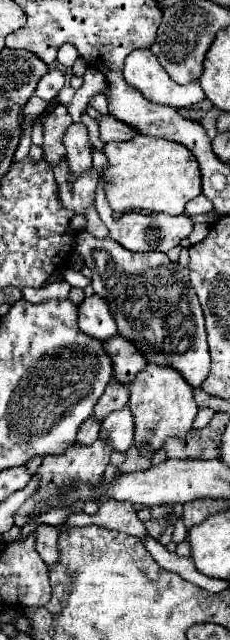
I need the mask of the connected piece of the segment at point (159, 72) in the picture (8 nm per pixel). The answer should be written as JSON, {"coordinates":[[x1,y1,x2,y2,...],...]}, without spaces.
{"coordinates":[[150,49,132,51,124,63,124,79,136,87,150,101,170,105,170,107,192,107,204,99,204,91,198,81,186,85,174,83,162,69,158,59,154,59]]}

